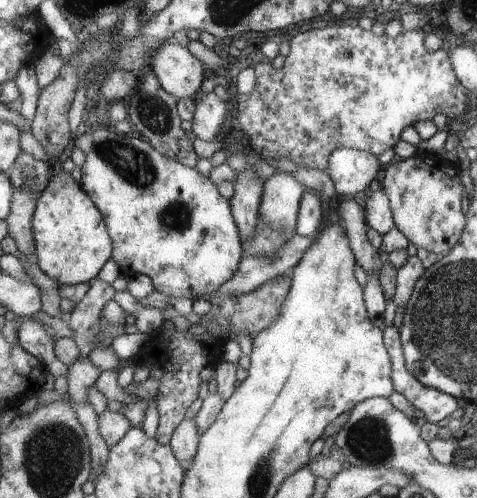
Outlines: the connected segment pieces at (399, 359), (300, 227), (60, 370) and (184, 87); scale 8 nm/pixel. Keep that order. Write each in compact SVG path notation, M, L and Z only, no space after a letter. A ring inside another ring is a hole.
M394 326L383 329L386 345L390 351L392 361L392 380L395 391L403 394L414 409L424 414L426 422L437 423L458 408L458 402L453 396L425 387L406 370L402 341L398 330Z
M306 190L303 194L298 212L296 233L302 236L318 237L322 230L322 198L314 194L314 190Z
M37 319L25 320L19 324L16 331L22 348L43 361L50 374L55 377L67 376L68 366L56 356L54 342L42 322Z
M175 40L156 50L149 70L156 75L160 86L177 99L194 97L204 82L202 62Z

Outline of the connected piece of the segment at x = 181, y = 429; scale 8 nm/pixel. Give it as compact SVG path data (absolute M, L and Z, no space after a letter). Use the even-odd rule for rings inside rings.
M184 418L170 439L170 448L174 450L184 472L188 472L192 460L196 456L199 445L198 426L195 418Z

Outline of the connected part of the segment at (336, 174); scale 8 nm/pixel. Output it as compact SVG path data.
M346 147L332 152L327 161L328 168L326 171L334 183L336 194L342 194L344 197L354 196L354 194L364 191L373 180L380 179L384 169L384 166L378 162L376 155Z

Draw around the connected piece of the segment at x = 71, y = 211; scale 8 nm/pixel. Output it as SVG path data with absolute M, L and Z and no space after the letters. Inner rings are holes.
M65 170L49 179L37 198L33 214L35 256L40 270L59 285L86 284L96 279L100 268L114 252L102 213L96 210L91 197Z

